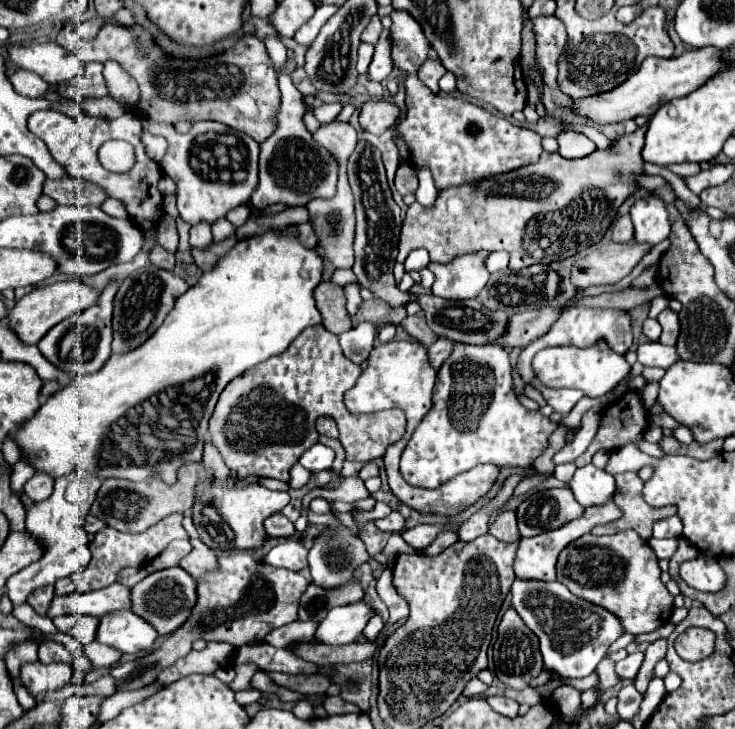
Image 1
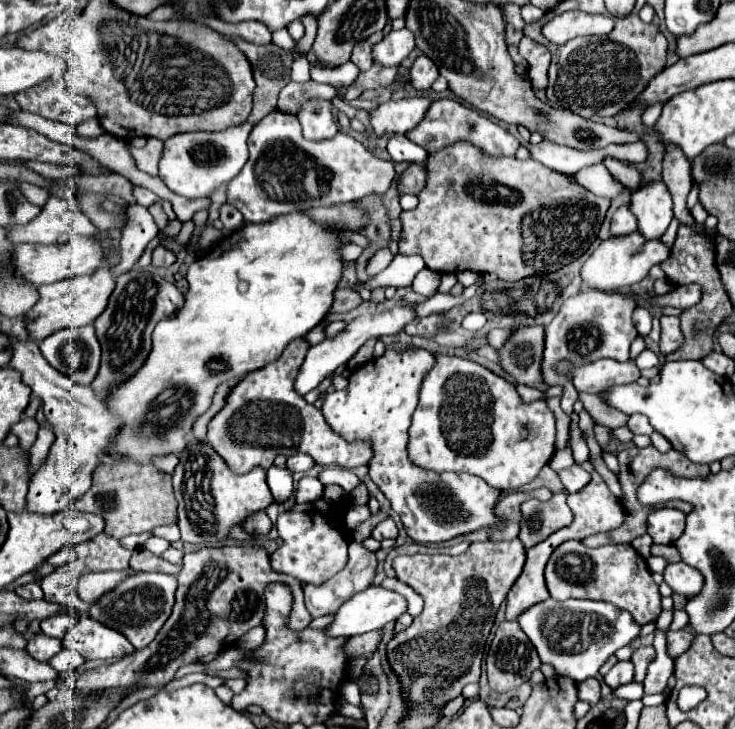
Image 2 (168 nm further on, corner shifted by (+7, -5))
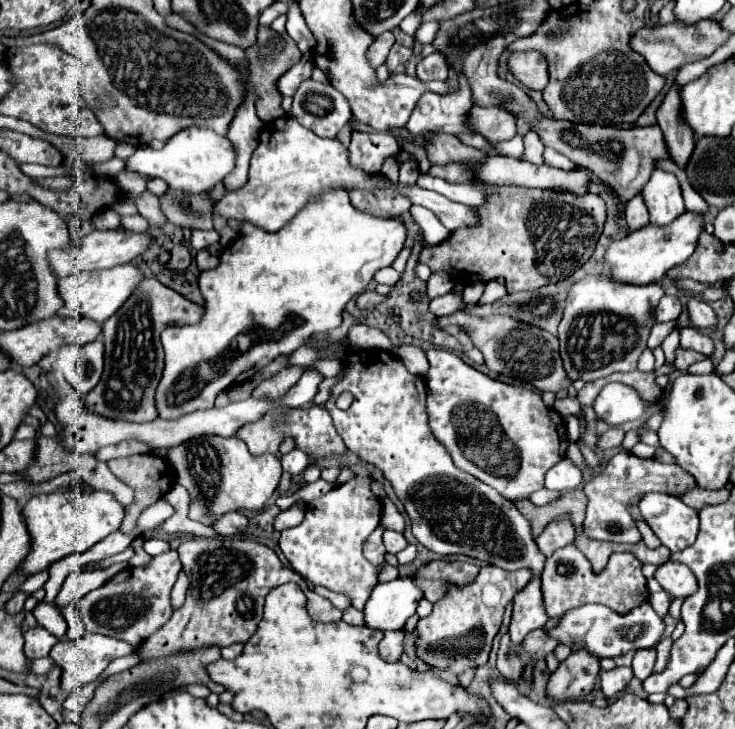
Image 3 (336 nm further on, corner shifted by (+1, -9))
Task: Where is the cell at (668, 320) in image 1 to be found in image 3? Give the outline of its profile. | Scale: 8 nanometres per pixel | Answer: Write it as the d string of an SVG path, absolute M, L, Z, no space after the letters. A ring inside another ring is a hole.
M680 328L680 346L688 348L688 350L702 352L706 356L710 356L712 350L714 350L712 340L696 328Z

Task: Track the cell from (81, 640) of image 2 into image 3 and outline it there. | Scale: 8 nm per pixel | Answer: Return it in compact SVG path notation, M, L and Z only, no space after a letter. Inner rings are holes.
M84 632L84 636L78 640L78 642L72 642L72 640L60 640L52 652L50 652L50 658L64 670L62 674L62 688L64 690L70 690L70 692L76 692L80 690L86 682L94 680L100 676L100 672L116 658L122 658L122 656L130 656L134 654L136 648L128 646L126 642L120 642L116 638L108 638L108 636L102 636L102 634L92 634L92 632Z

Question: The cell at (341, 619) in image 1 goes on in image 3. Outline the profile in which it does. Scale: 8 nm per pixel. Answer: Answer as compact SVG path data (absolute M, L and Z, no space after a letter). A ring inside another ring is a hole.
M410 576L376 584L364 606L364 626L380 632L402 630L406 620L416 612L420 598L422 592Z

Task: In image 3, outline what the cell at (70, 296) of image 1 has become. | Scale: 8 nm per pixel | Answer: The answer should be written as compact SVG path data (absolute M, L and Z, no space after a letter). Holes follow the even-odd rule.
M132 264L114 266L108 270L96 270L96 272L80 272L58 280L58 296L62 298L62 308L56 312L56 316L62 318L92 318L94 322L108 320L132 294L132 290L142 280L142 272Z

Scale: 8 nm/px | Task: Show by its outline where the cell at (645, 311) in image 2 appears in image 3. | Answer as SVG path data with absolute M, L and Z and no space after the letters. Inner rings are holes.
M662 296L660 304L654 310L654 320L656 322L676 320L680 312L682 312L682 304L680 304L680 300L676 296Z

